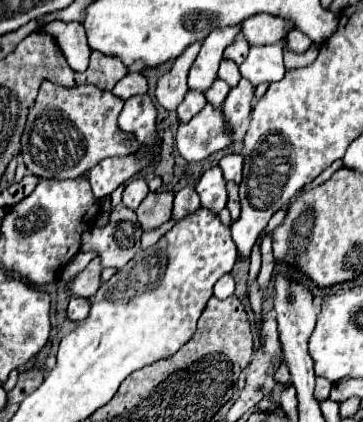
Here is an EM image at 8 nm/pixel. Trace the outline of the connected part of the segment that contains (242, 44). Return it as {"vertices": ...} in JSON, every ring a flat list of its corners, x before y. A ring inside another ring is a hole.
{"vertices":[[238,34,236,42,234,42,234,44,230,44,230,46,224,50,224,58,234,60,236,64,242,64,242,62,246,60,248,50,250,50,250,44,246,42,246,38,244,38,242,34]]}

